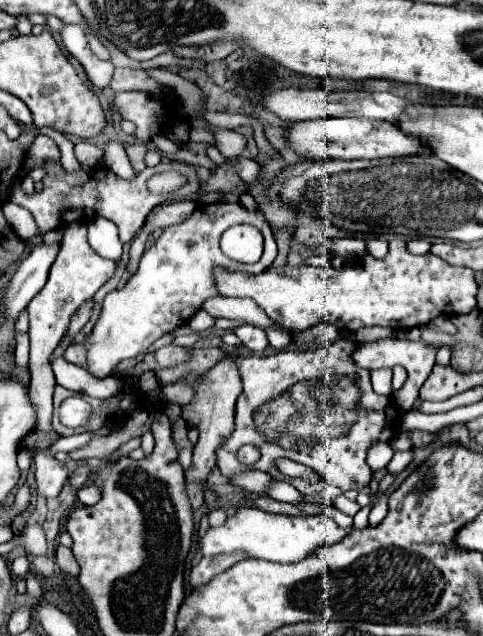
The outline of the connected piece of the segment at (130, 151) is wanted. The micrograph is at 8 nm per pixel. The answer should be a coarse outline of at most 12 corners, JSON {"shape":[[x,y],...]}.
{"shape":[[132,144],[126,148],[130,164],[136,172],[144,170],[148,144]]}

